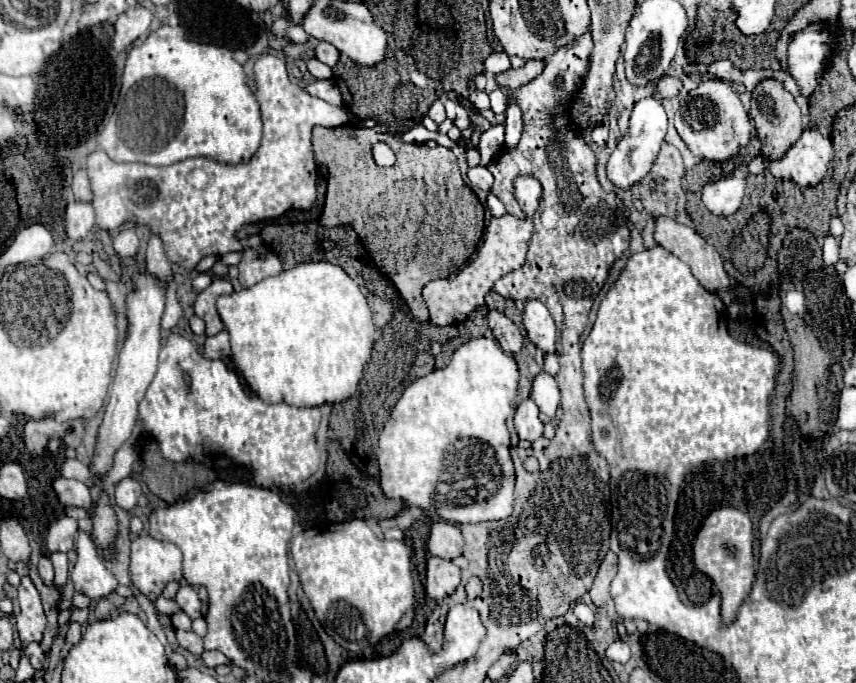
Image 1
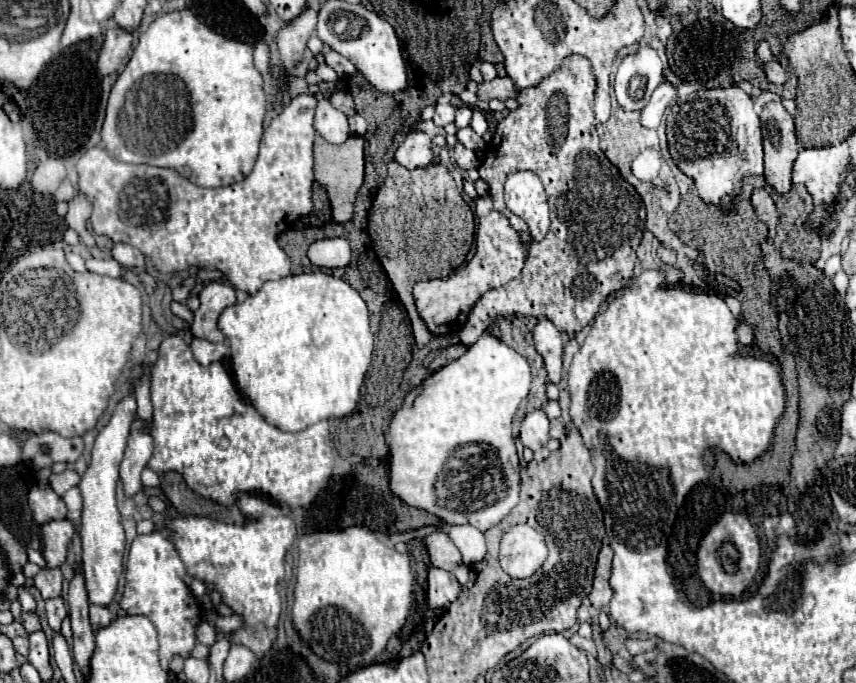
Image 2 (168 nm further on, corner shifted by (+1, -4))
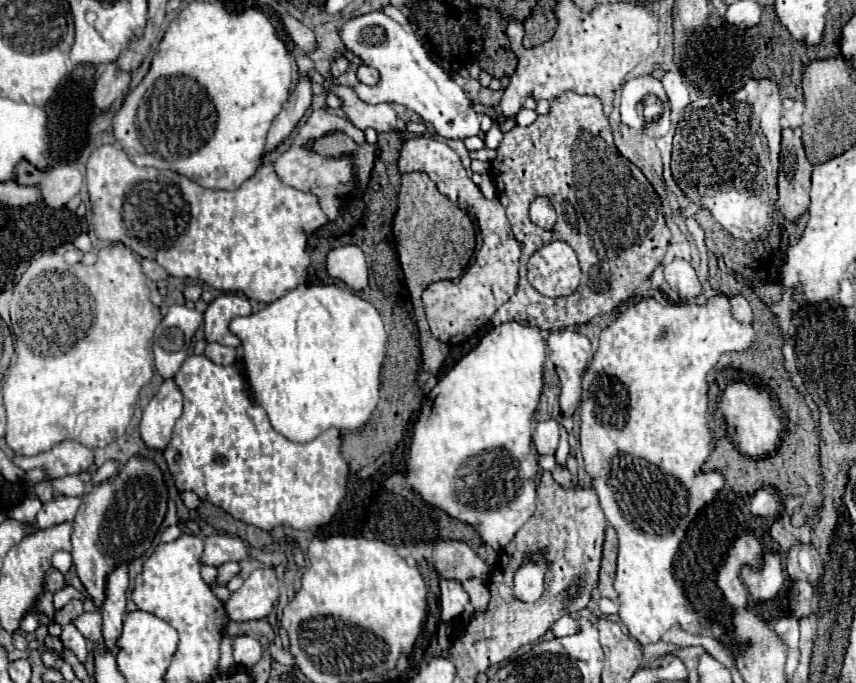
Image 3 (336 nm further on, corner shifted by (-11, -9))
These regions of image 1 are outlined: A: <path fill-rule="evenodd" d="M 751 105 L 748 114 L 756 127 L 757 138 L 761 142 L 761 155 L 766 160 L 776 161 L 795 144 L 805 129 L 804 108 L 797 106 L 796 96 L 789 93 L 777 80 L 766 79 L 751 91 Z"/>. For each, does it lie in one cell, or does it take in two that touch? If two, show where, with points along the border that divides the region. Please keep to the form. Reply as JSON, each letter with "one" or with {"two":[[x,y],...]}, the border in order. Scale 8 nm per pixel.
{"A":"one"}

